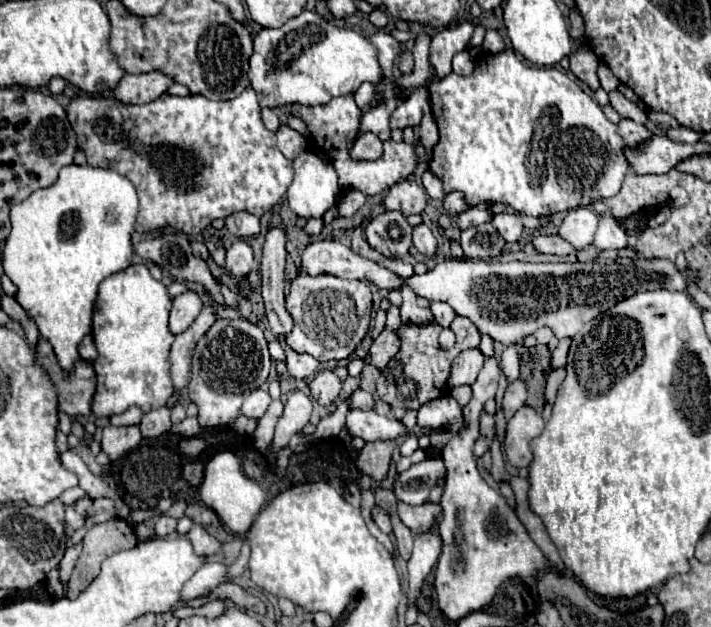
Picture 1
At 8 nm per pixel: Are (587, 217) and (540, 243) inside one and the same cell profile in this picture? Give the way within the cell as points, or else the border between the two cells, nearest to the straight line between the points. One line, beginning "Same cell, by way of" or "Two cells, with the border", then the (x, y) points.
Two cells, with the border (558, 234), (564, 240), (566, 240), (568, 244), (571, 244), (577, 251)

